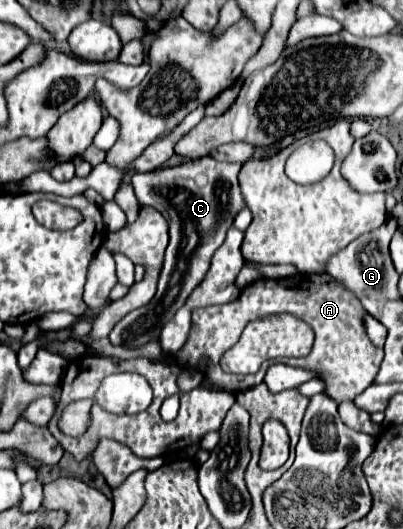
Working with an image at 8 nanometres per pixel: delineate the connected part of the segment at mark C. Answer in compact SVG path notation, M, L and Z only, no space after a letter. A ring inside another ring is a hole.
M211 156L185 162L173 168L157 168L155 172L135 172L131 184L141 206L153 206L169 220L169 246L165 252L165 264L159 276L159 286L155 298L125 318L121 318L109 334L113 346L125 346L129 350L139 348L151 340L159 338L159 332L167 320L185 304L189 294L205 278L211 256L223 244L227 230L231 228L235 216L245 206L243 194L239 192L237 174L241 164L217 162Z

